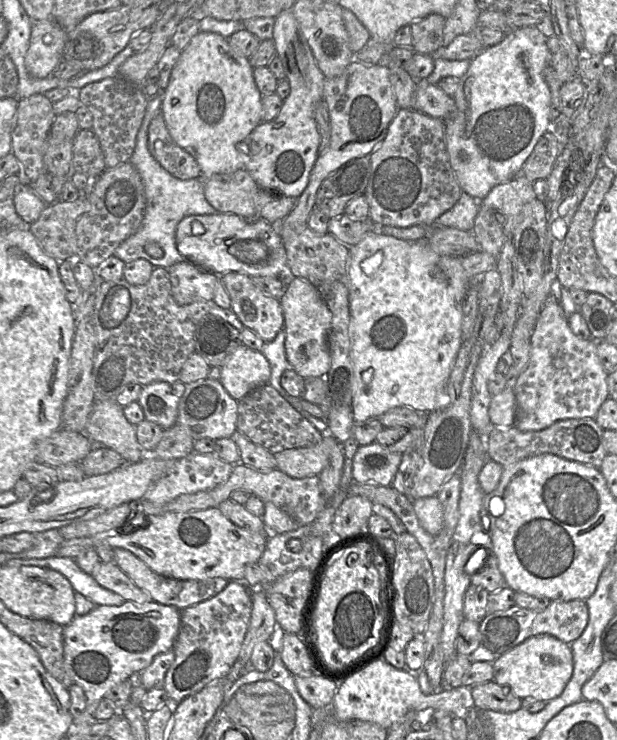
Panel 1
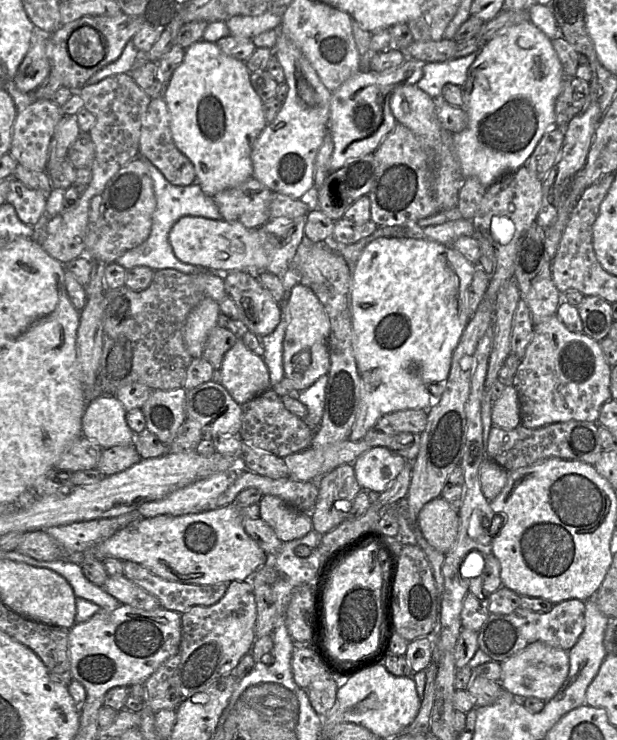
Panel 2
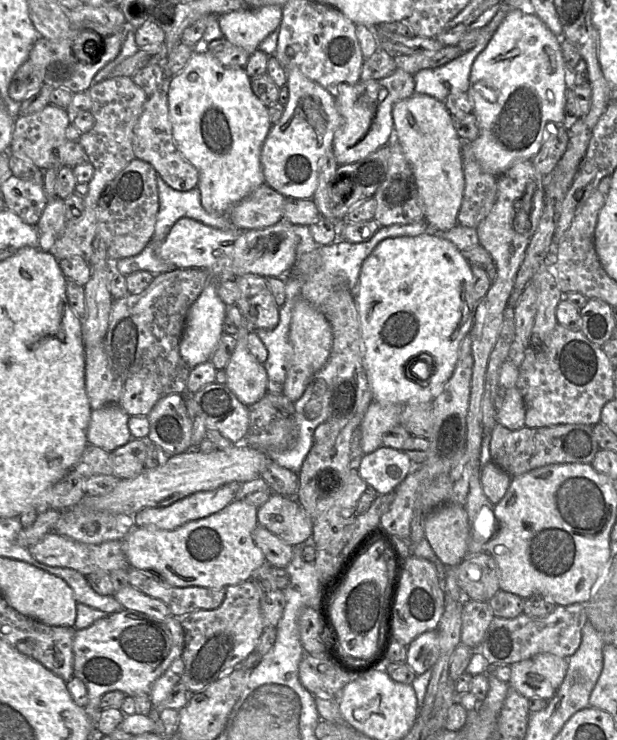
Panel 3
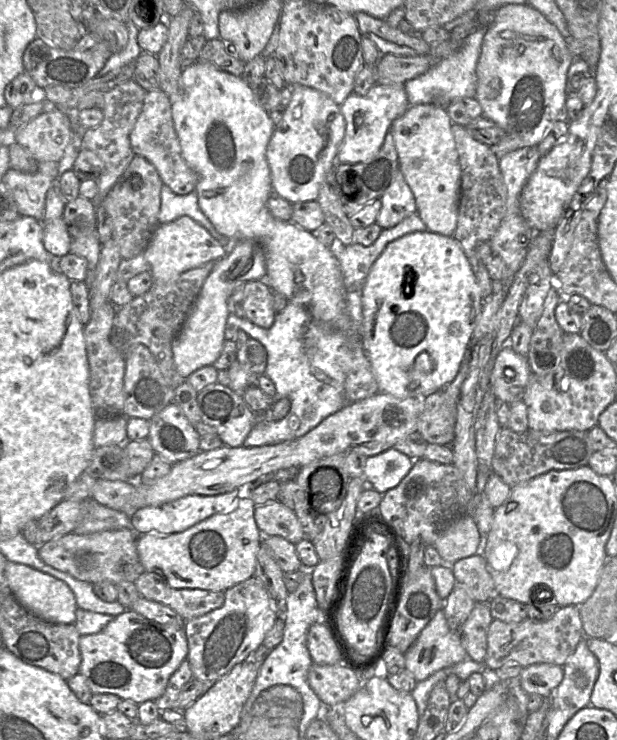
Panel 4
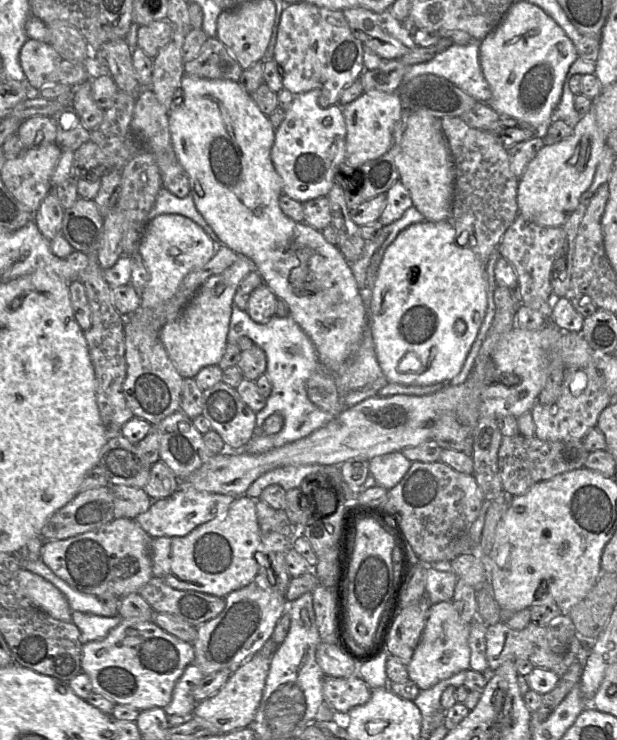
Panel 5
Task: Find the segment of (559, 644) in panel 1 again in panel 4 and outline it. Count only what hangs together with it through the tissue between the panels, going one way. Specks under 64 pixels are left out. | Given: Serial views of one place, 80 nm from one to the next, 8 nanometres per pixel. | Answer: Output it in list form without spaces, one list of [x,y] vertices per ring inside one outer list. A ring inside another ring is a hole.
[[[549,663],[533,664],[524,667],[519,680],[528,694],[548,697],[563,680],[563,668]]]

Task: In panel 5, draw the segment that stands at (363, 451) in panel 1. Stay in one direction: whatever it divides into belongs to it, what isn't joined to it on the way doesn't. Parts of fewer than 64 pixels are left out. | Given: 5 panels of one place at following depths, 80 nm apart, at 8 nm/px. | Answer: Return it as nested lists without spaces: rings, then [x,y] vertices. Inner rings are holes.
[[[401,451],[375,456],[368,462],[369,474],[374,477],[376,485],[382,486],[387,490],[390,490],[400,482],[412,463]]]

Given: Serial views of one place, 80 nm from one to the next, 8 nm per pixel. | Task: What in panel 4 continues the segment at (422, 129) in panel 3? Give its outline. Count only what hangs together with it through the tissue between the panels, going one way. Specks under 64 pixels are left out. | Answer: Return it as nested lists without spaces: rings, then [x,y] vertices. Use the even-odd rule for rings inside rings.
[[[436,104],[410,105],[390,127],[398,167],[416,202],[417,214],[428,230],[445,236],[454,234],[461,194],[461,167],[452,124],[445,108]]]

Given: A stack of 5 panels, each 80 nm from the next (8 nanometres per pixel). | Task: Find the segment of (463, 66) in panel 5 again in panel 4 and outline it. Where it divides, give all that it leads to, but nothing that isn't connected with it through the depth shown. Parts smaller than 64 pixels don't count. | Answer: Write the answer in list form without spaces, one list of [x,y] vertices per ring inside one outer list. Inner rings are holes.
[[[481,26],[464,39],[463,47],[456,53],[436,62],[425,73],[404,83],[410,105],[442,104],[445,106],[458,97],[475,98],[477,88],[476,66],[487,27]]]

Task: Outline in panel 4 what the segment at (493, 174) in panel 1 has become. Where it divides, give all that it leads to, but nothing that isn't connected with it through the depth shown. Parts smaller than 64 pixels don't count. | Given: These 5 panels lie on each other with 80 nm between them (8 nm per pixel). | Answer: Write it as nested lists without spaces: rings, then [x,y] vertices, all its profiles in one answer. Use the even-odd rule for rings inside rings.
[[[528,3],[506,4],[495,11],[492,23],[487,27],[476,66],[475,99],[482,107],[483,116],[494,121],[505,132],[501,141],[491,146],[499,159],[508,152],[538,146],[555,121],[566,121],[566,79],[571,64],[572,57],[566,39],[553,23]]]

